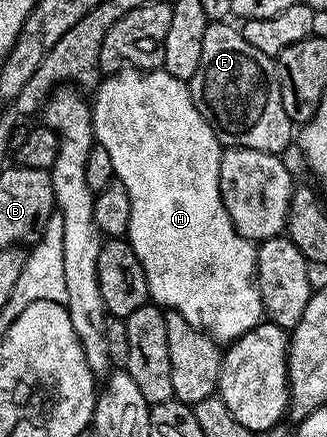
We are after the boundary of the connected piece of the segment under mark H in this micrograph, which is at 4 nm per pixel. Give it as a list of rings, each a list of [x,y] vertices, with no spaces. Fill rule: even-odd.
[[[126,67],[121,73],[107,74],[96,86],[94,96],[90,101],[94,141],[95,144],[106,147],[107,153],[110,154],[110,160],[114,162],[115,180],[120,181],[122,187],[126,187],[126,192],[130,194],[130,227],[126,234],[126,240],[132,246],[134,255],[138,255],[138,263],[142,263],[142,271],[146,271],[149,298],[161,309],[182,315],[182,319],[186,319],[186,323],[207,331],[217,343],[231,343],[238,340],[243,333],[260,324],[265,316],[260,289],[256,285],[257,246],[238,235],[238,231],[222,203],[222,195],[220,194],[222,146],[220,140],[216,138],[216,133],[210,127],[210,123],[194,107],[191,88],[185,82],[174,79],[174,75],[164,72],[163,68],[145,71]]]

